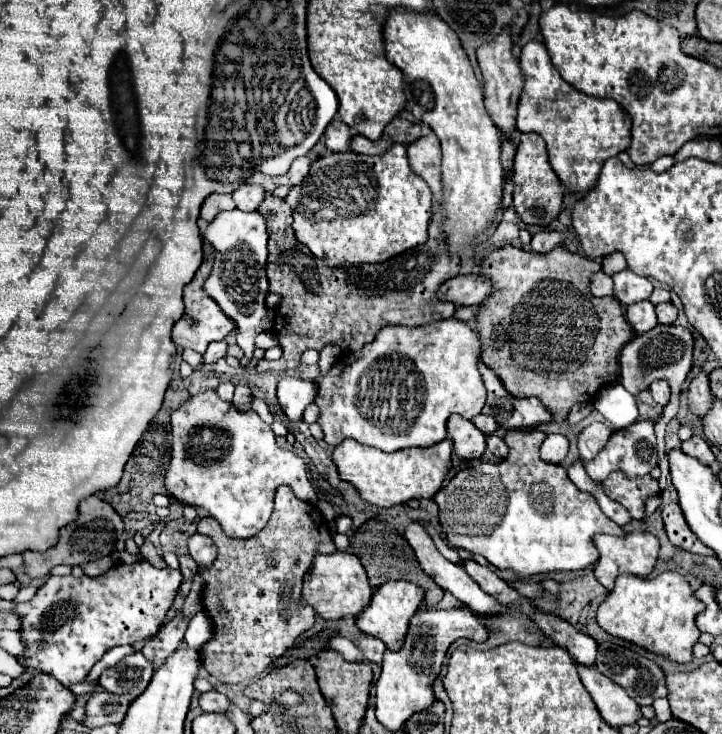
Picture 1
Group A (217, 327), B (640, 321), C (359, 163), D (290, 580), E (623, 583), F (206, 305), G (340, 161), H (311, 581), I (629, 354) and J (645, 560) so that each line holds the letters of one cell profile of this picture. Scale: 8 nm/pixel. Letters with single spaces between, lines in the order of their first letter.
A F
B
C G
D
E
H
I
J

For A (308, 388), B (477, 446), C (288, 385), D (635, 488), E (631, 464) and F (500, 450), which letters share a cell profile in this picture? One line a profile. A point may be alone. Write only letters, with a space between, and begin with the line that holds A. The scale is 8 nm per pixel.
A C
B
D
E
F

